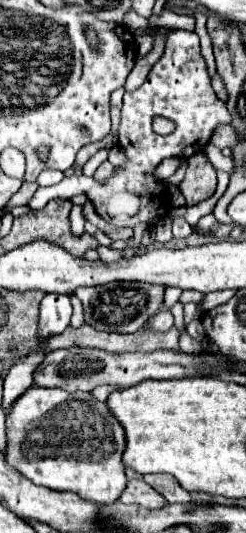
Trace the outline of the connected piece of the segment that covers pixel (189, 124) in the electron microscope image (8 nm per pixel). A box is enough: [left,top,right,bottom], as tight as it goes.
[28,30,230,227]

